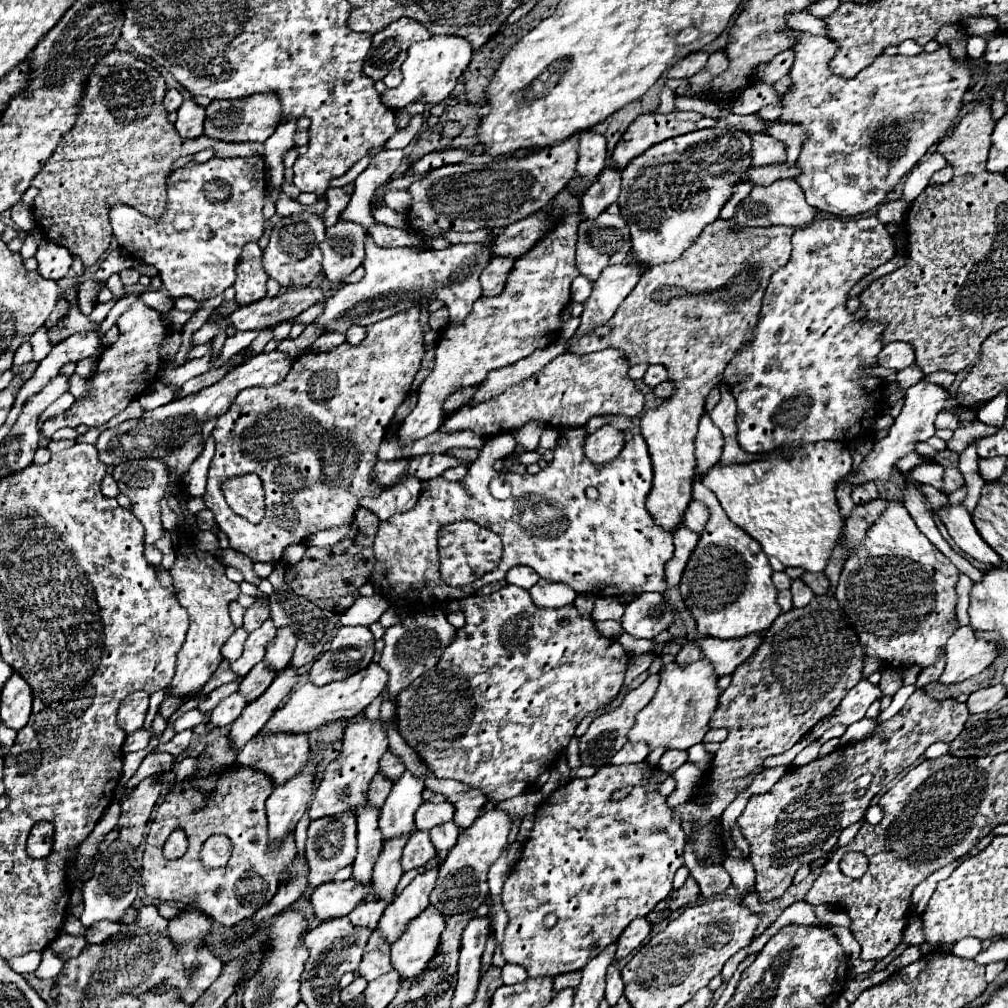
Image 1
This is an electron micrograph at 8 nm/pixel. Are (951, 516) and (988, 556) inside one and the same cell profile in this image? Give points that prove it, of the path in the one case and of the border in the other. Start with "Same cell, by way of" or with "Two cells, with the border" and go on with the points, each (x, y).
Same cell, by way of (971, 534)

